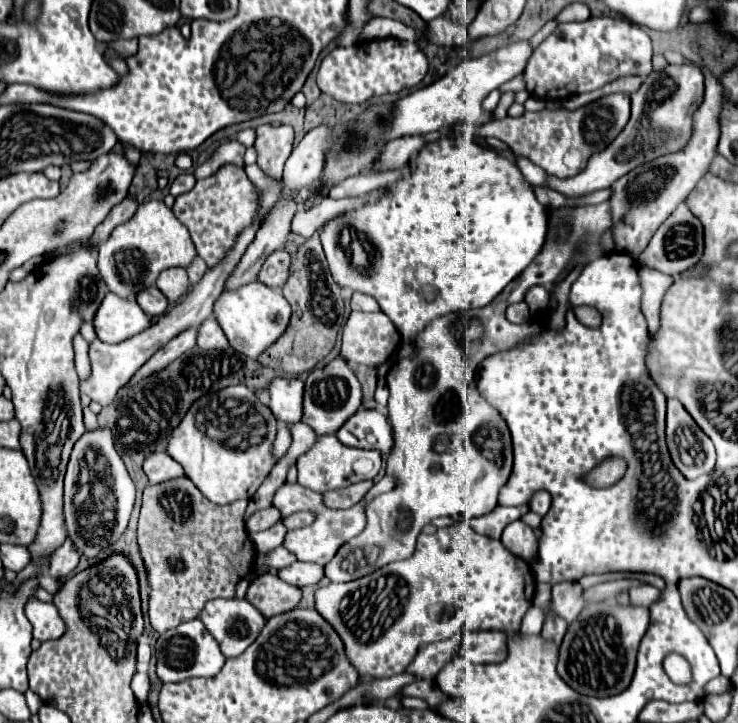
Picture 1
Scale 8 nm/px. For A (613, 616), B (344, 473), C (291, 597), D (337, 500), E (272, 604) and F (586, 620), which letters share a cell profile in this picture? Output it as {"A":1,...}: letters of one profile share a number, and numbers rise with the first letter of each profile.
{"A":1,"B":2,"C":3,"D":4,"E":3,"F":1}

